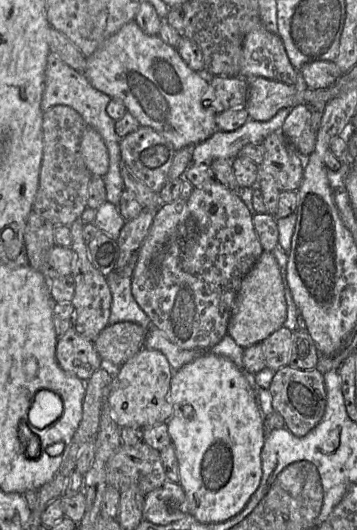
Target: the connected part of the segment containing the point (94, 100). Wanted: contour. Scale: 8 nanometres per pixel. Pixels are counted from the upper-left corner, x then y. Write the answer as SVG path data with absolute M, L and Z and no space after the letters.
M49 53L45 69L41 109L45 112L55 105L69 106L79 113L88 127L93 128L101 135L107 147L109 156L109 168L107 173L103 176L106 189L106 200L117 207L125 187L120 173L120 137L116 134L114 129L115 120L113 120L106 112L106 107L110 100L111 97L95 89L84 74L70 67L55 53Z

